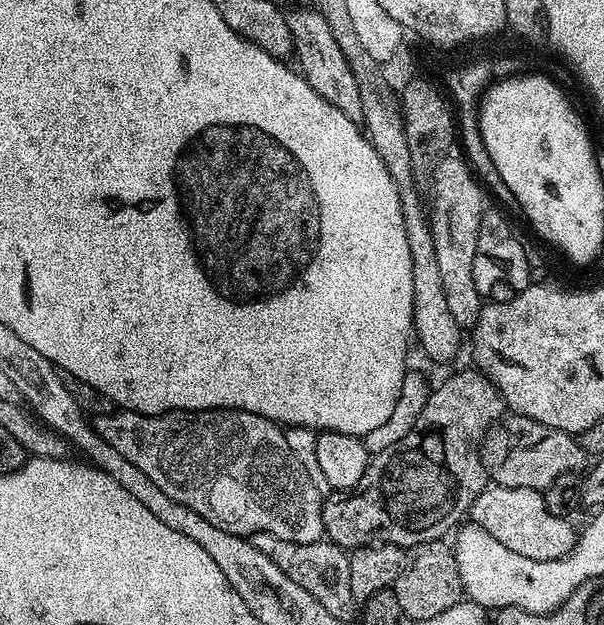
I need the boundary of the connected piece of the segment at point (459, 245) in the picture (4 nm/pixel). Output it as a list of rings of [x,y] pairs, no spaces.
[[[445,157],[436,165],[436,191],[432,194],[432,206],[430,202],[430,225],[434,236],[434,256],[438,256],[438,268],[442,275],[442,292],[446,292],[446,304],[454,320],[458,320],[461,331],[468,332],[475,327],[482,309],[482,295],[478,288],[474,288],[474,256],[478,252],[478,228],[486,209],[486,194],[481,183],[474,177],[469,163],[463,157],[452,157]]]

